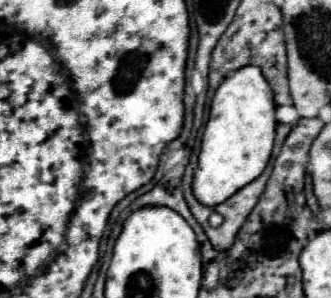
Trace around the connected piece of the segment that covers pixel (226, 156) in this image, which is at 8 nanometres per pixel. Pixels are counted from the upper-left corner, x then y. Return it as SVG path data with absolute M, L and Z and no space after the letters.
M241 67L239 71L227 75L215 91L209 121L201 139L199 167L195 169L193 179L195 197L207 207L217 207L241 187L257 179L271 157L275 127L277 119L273 91L267 87L259 67Z

